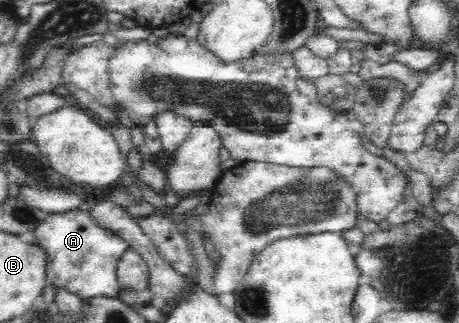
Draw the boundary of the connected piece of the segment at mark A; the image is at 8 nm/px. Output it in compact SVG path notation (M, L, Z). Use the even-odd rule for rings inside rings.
M88 207L47 215L34 231L45 252L46 281L74 293L80 300L98 296L116 298L121 292L116 268L120 257L131 249L116 233L94 224Z

